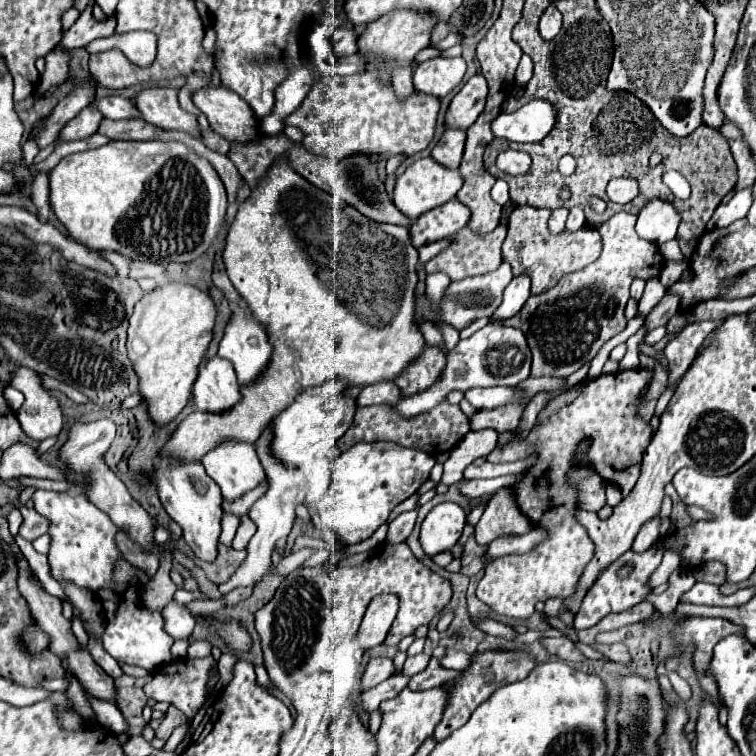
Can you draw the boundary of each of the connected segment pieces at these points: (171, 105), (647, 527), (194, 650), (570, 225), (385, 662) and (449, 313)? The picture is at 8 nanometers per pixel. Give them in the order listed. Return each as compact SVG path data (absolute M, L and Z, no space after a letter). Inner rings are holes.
M144 86L142 90L138 90L136 106L148 124L156 124L166 130L182 130L194 138L200 138L196 116L184 112L178 106L178 92L174 88Z
M654 516L650 518L648 522L644 522L644 526L640 528L636 540L634 540L634 550L636 552L642 552L648 548L648 544L652 544L658 536L660 536L660 524L662 524L662 518L660 516Z
M198 640L198 642L194 642L194 644L190 644L190 648L188 648L188 660L196 660L196 658L206 658L206 656L210 656L210 644L206 642L206 640Z
M580 206L570 208L570 216L568 216L568 220L566 220L566 230L568 230L568 232L574 232L574 230L580 230L584 224L586 224L586 220L584 220L582 208L580 208Z
M372 658L366 664L366 670L364 670L358 686L360 686L360 690L368 690L368 688L384 682L392 674L394 674L394 664L390 658Z
M502 262L502 266L498 270L494 270L494 272L488 272L488 274L482 274L482 276L464 278L460 282L452 282L450 288L446 290L446 298L444 298L444 304L442 304L442 320L452 324L454 328L462 330L470 322L474 322L476 318L492 316L492 312L502 302L502 292L504 292L504 288L506 288L506 284L510 280L512 280L510 266L508 266L508 262Z

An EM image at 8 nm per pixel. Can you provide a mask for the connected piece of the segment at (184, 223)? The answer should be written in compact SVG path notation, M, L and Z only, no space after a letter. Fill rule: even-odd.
M108 142L98 150L66 156L48 176L50 208L70 238L92 250L112 250L152 264L170 264L178 252L184 252L182 262L206 252L228 206L216 170L180 142ZM190 208L198 208L198 214L190 214Z

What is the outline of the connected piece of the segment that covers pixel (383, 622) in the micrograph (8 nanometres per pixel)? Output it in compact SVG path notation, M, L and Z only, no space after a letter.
M392 594L376 596L370 602L364 620L356 632L356 644L360 650L370 650L384 642L396 618L396 610L398 610L398 598Z

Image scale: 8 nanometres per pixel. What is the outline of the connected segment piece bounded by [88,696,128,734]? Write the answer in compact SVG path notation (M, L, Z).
M88 696L88 700L90 700L96 716L100 718L102 726L106 726L108 730L112 730L112 732L116 732L116 734L128 730L128 728L126 728L126 722L124 722L124 716L122 716L122 712L118 710L118 706L114 706L114 704L102 704L102 702L94 700L92 696Z

